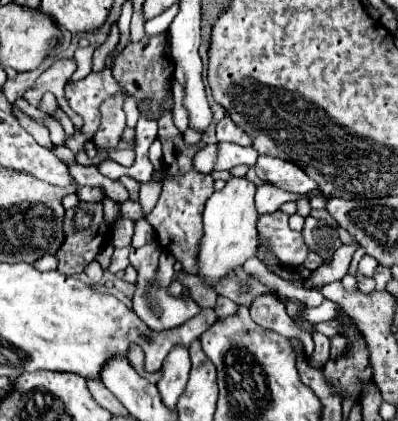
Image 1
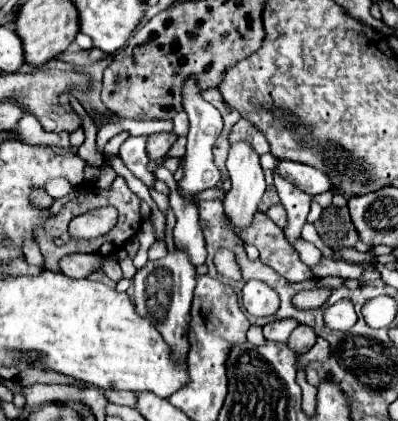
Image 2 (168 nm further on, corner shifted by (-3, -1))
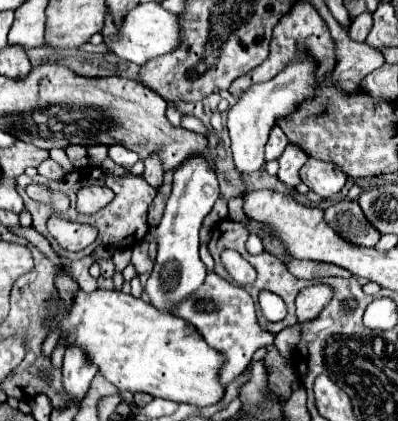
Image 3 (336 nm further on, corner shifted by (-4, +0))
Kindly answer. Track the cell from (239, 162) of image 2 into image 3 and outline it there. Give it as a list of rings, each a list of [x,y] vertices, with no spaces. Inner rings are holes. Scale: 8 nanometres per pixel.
[[[300,53],[284,71],[280,71],[274,79],[266,83],[256,83],[244,91],[240,101],[230,107],[228,113],[228,131],[232,139],[232,155],[234,155],[234,167],[246,177],[254,171],[258,171],[266,159],[264,159],[264,145],[268,141],[268,133],[274,127],[276,119],[282,115],[288,115],[298,107],[298,103],[306,101],[308,95],[314,91],[314,71],[316,63],[312,57]]]

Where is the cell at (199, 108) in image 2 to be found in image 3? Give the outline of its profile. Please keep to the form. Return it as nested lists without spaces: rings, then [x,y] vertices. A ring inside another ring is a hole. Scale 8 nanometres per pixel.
[[[194,155],[188,159],[188,163],[182,163],[174,171],[174,185],[172,195],[166,203],[164,217],[160,225],[152,231],[158,239],[158,255],[156,265],[144,285],[144,291],[148,293],[152,305],[162,313],[172,313],[172,307],[178,307],[192,291],[196,291],[206,277],[206,267],[198,257],[198,231],[202,225],[202,219],[210,213],[214,201],[220,195],[216,169],[208,161],[206,155]]]

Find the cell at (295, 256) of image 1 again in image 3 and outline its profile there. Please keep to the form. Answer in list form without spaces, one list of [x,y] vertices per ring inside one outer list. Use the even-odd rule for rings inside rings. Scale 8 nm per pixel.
[[[288,145],[288,147],[284,149],[284,153],[280,155],[280,159],[278,159],[278,163],[280,163],[278,179],[280,179],[282,183],[286,183],[288,187],[296,189],[298,183],[300,183],[298,171],[300,171],[300,167],[302,167],[306,161],[308,161],[308,155],[306,155],[304,151],[300,151],[300,149],[294,147],[294,145]]]

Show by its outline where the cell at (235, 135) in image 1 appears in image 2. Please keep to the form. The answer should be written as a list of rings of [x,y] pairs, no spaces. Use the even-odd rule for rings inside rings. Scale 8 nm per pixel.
[[[243,118],[233,126],[229,140],[231,142],[233,140],[247,140],[257,150],[257,154],[267,154],[269,152],[269,142],[263,136],[263,132],[259,132],[251,122],[247,122]]]

